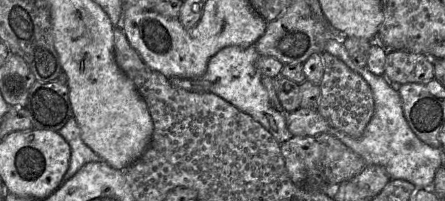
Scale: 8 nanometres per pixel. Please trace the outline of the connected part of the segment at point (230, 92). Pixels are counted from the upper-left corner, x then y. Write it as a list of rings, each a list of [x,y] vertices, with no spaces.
[[[255,45],[243,48],[228,46],[218,51],[208,62],[203,76],[196,79],[179,77],[169,78],[170,83],[177,88],[192,92],[213,93],[234,105],[242,112],[250,115],[260,123],[279,143],[288,141],[293,135],[287,127],[286,112],[277,111],[271,104],[267,90],[262,84],[262,75],[257,68],[257,61],[261,55]]]

